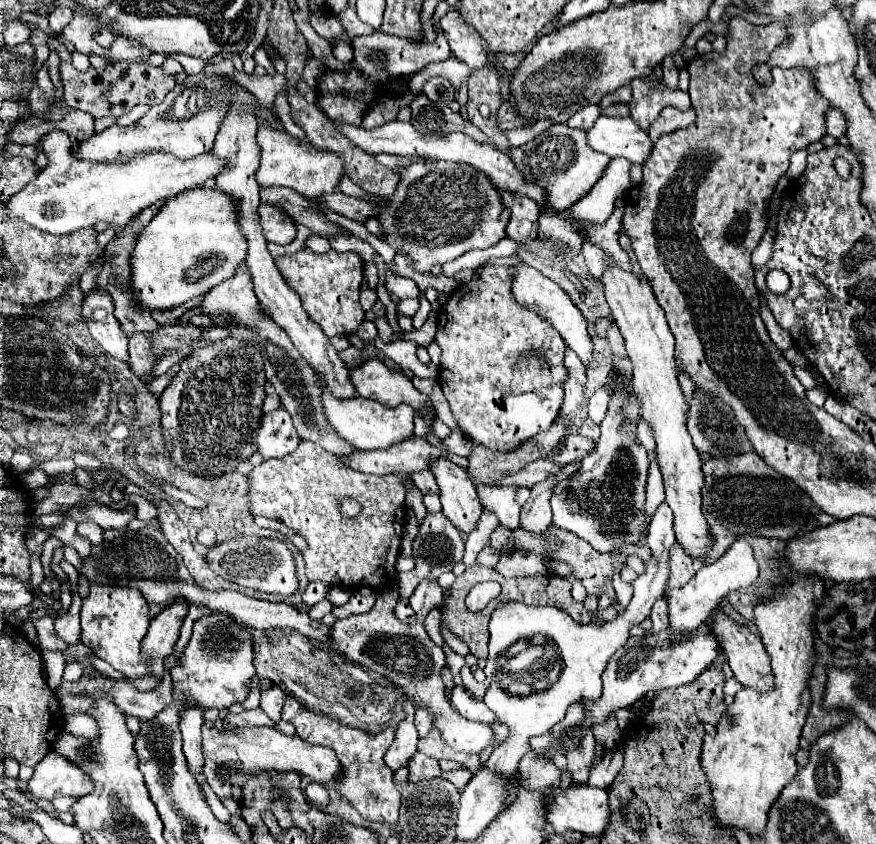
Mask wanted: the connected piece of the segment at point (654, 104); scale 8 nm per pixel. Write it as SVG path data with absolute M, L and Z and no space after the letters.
M635 78L631 82L631 102L629 102L629 112L631 118L643 128L649 130L651 122L659 116L659 112L665 106L673 106L679 110L687 110L691 106L689 94L683 90L671 90L665 86L663 80L659 82L645 82L643 78Z

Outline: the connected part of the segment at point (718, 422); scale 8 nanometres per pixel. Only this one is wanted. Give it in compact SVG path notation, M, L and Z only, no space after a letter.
M695 386L693 398L689 402L687 428L689 428L689 434L693 438L695 448L701 454L709 454L713 458L731 458L733 454L743 454L743 452L751 450L745 428L735 420L733 410L721 398L713 398L713 394L701 390L699 386Z

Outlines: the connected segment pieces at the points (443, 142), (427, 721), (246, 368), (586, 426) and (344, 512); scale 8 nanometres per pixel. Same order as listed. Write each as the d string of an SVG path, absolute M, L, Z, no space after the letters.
M333 122L333 126L337 126L337 130L341 130L341 134L345 134L355 146L359 146L361 150L365 150L367 154L375 156L375 154L401 154L401 156L425 156L429 160L447 160L447 162L463 162L463 164L471 164L475 166L477 170L485 172L493 184L497 188L503 188L503 190L513 190L513 194L525 194L529 198L533 198L539 206L539 212L541 214L547 214L549 210L545 210L545 192L535 184L535 182L525 182L523 180L523 174L513 166L511 158L489 146L489 144L479 144L479 142L473 142L469 136L465 134L459 134L459 132L453 132L453 134L447 134L447 136L421 136L417 134L417 130L409 124L409 122L387 122L379 128L373 128L373 130L365 130L361 126L341 126L337 122Z
M417 708L415 710L415 726L417 726L417 732L421 738L427 736L427 732L433 726L433 716L429 716L429 712L425 708Z
M237 338L211 342L187 358L159 398L161 428L171 460L183 472L213 478L235 472L239 462L257 450L257 428L265 400L265 370L261 354Z
M585 420L583 426L581 426L581 436L591 438L591 440L597 440L597 438L601 436L601 432L599 432L599 424L595 424L593 420Z
M341 498L339 510L341 510L341 516L345 516L345 518L355 518L355 516L361 512L361 504L357 504L353 498Z

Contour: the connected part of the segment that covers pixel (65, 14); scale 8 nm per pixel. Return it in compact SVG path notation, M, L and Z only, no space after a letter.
M65 8L53 10L53 12L49 14L49 28L51 28L51 34L53 34L53 36L61 36L63 28L71 22L71 18L73 18L73 12L71 12L71 10L65 10Z

